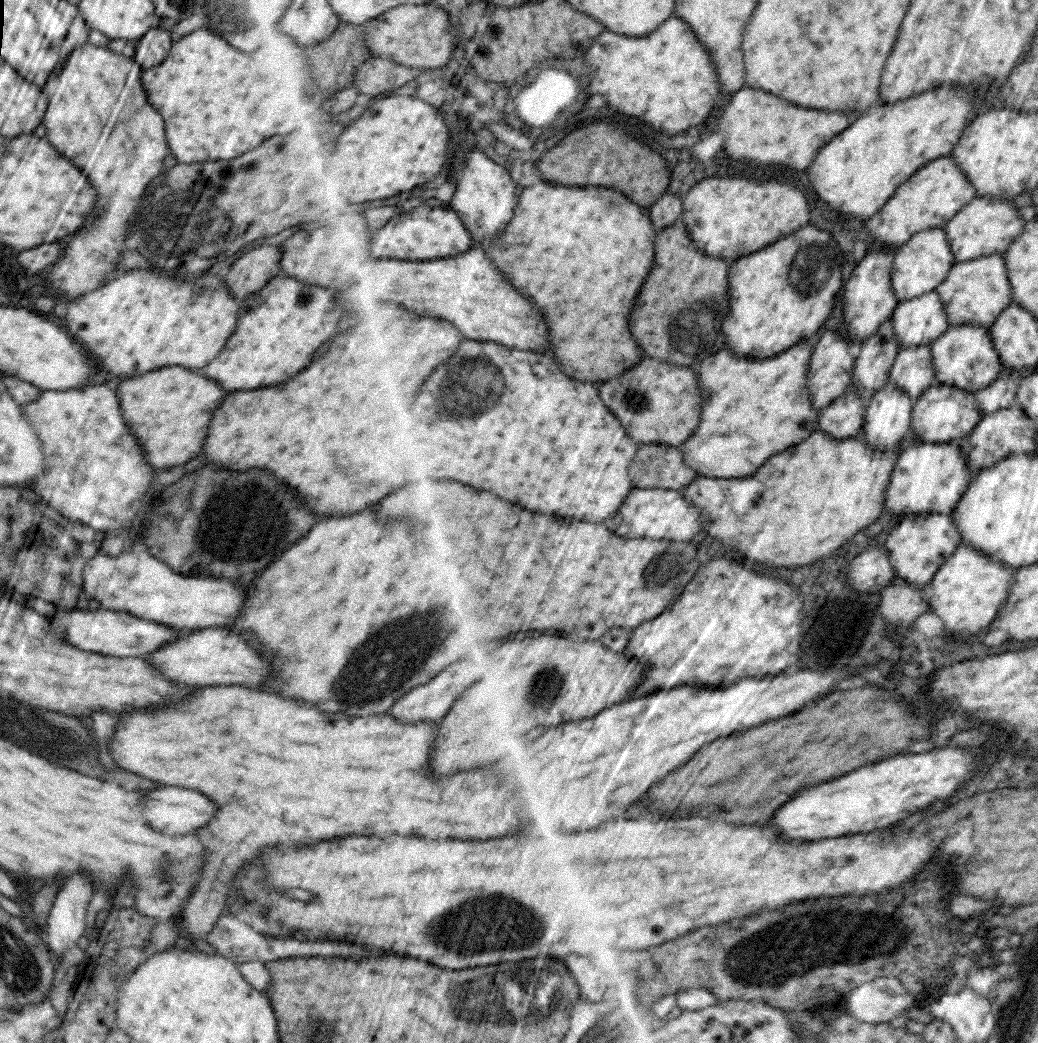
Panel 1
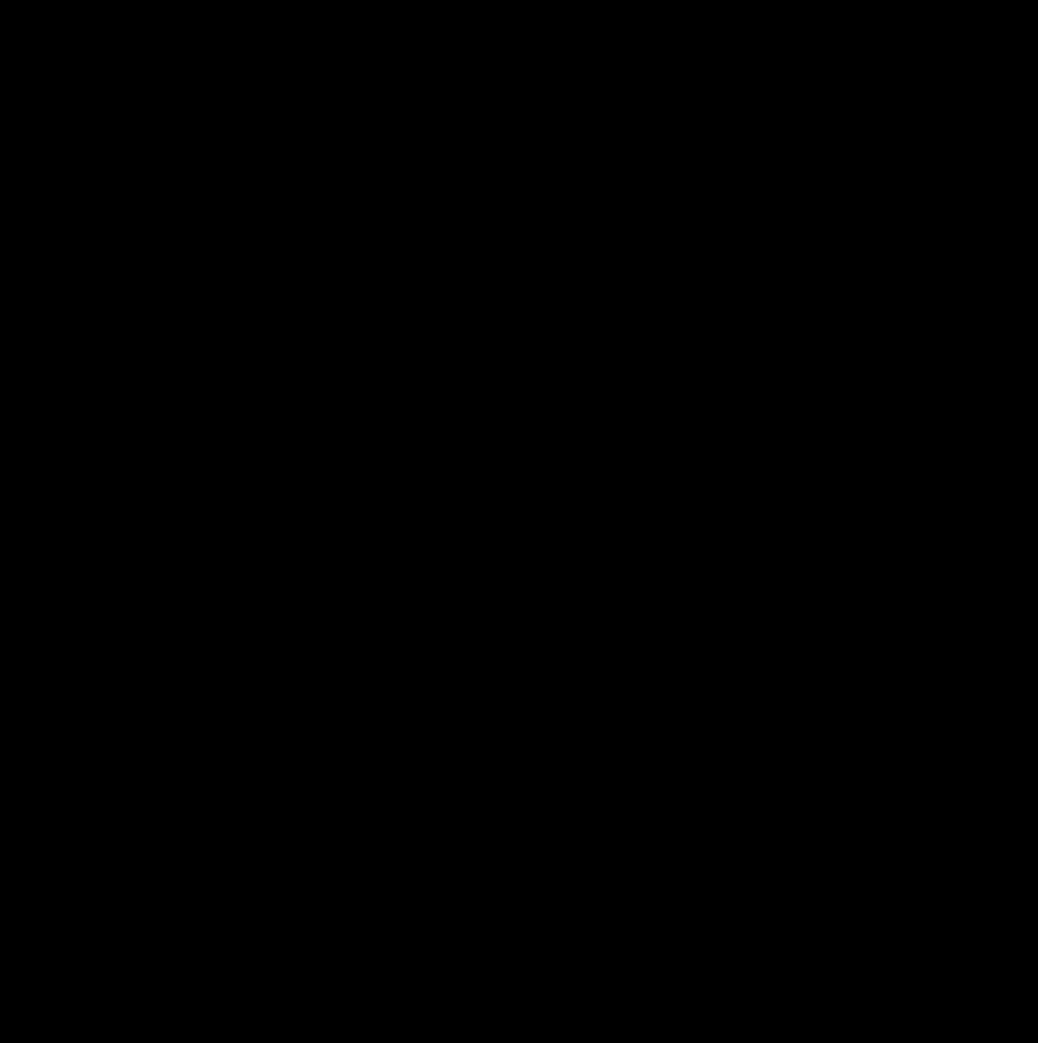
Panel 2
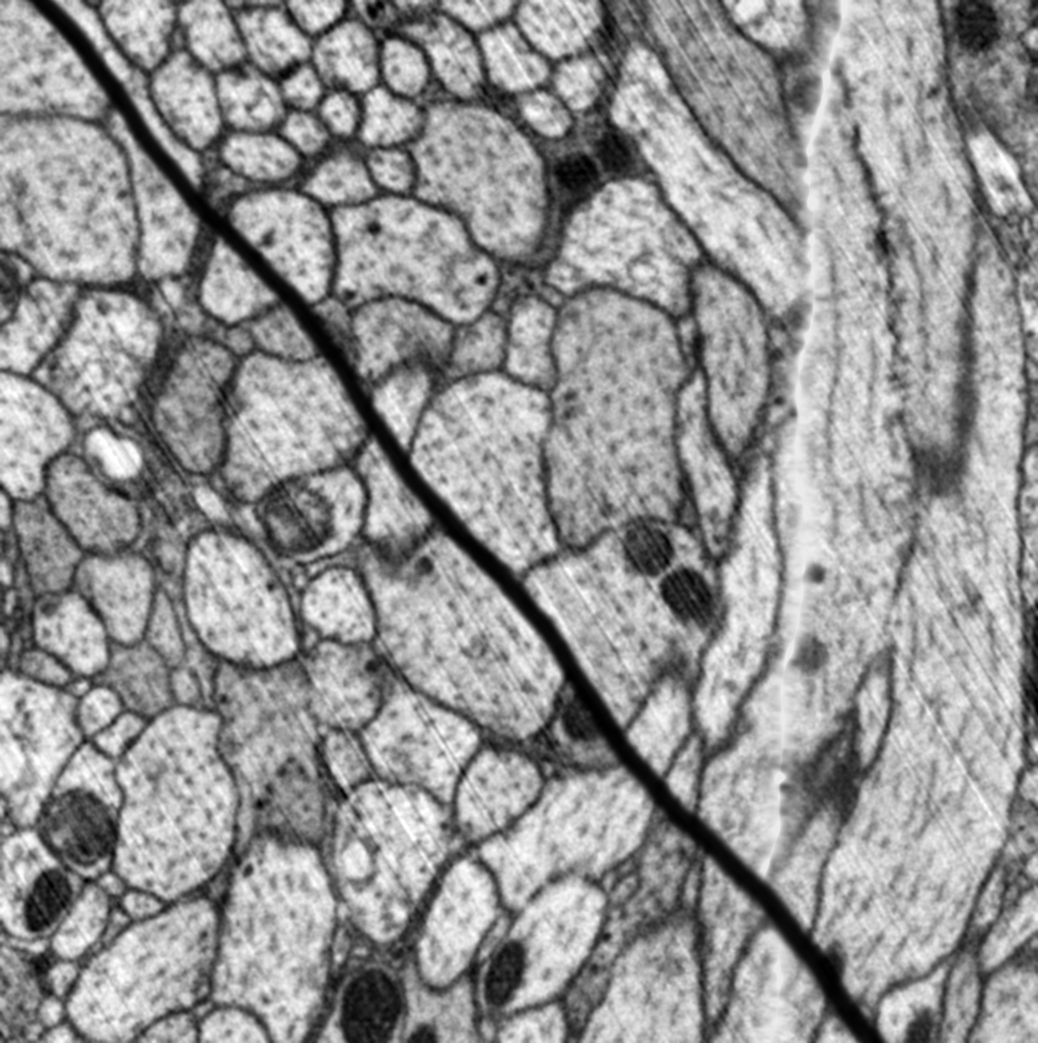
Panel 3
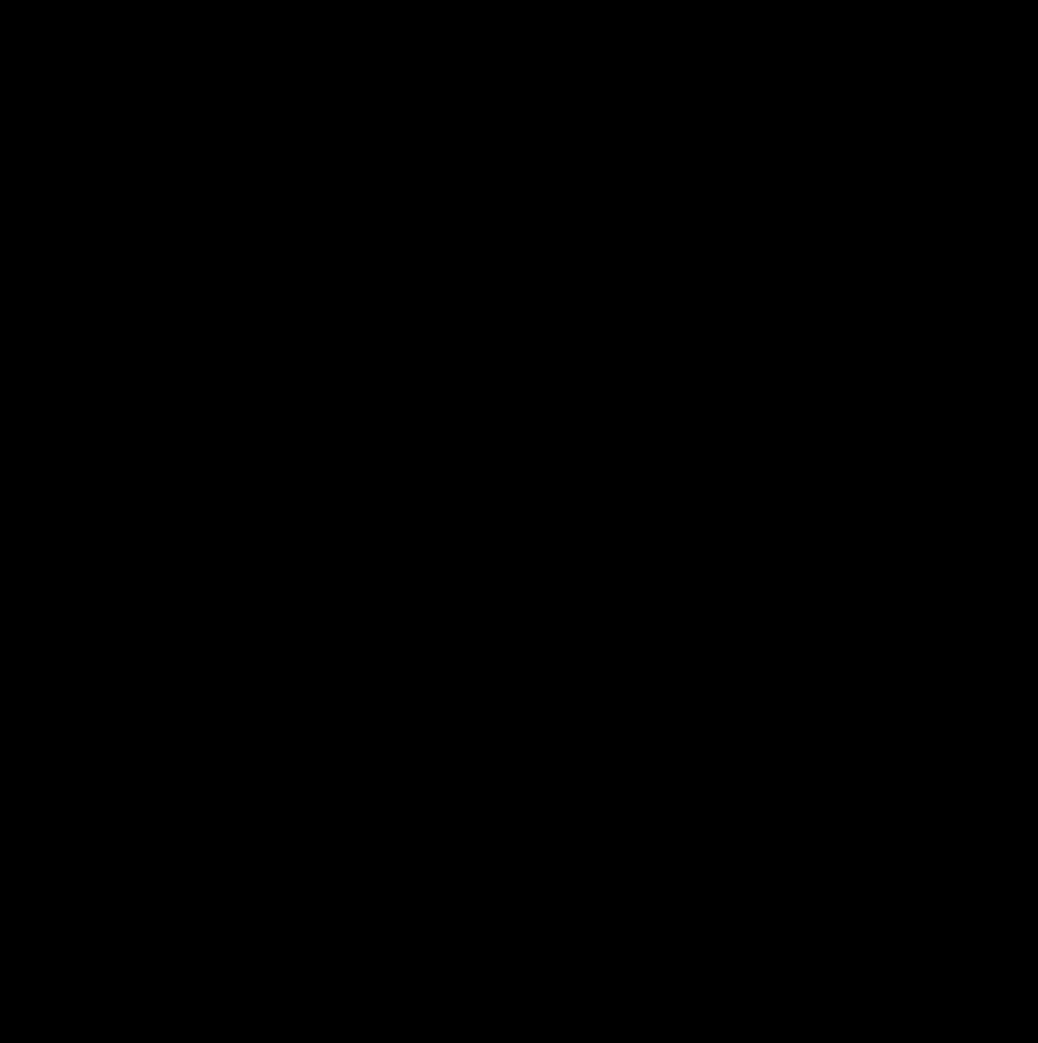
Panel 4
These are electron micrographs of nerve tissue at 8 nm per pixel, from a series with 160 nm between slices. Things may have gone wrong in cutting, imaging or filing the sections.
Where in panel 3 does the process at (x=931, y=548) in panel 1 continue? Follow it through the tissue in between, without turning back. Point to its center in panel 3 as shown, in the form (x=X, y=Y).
(x=513, y=68)

